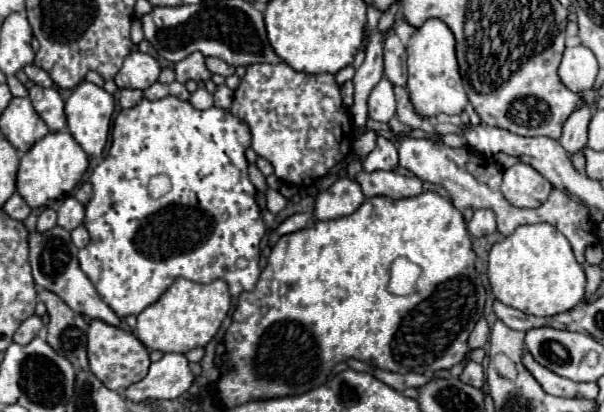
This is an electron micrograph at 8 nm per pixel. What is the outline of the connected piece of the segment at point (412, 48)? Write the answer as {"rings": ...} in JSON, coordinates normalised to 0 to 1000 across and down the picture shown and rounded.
{"rings":[[[707,49],[674,107],[674,218],[687,272],[700,286],[717,286],[727,277],[763,277],[773,252],[773,228],[767,218],[767,194],[760,180],[753,141],[753,92],[747,73],[727,49]]]}

